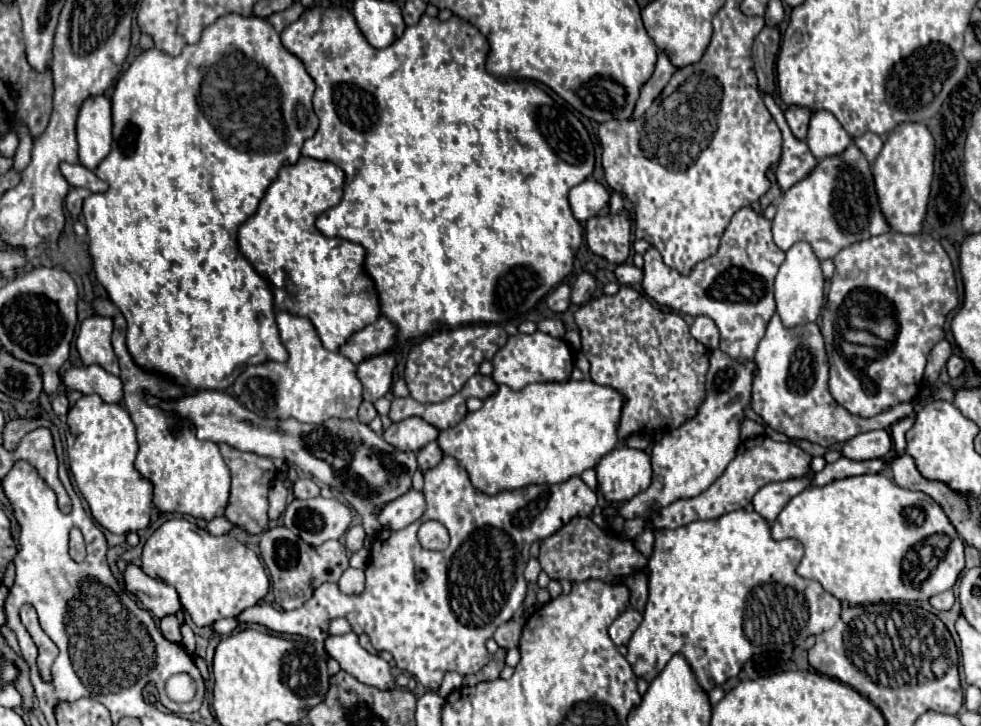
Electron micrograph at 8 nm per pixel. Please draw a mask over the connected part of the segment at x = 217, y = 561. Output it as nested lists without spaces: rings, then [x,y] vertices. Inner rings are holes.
[[[170,519],[150,535],[150,539],[144,543],[142,549],[142,571],[154,579],[172,585],[178,591],[184,611],[190,613],[190,617],[198,627],[210,627],[218,619],[238,617],[240,611],[258,605],[266,597],[270,587],[262,561],[252,549],[248,549],[244,543],[228,535],[220,537],[208,535],[204,529],[198,529],[194,523],[186,519]]]

